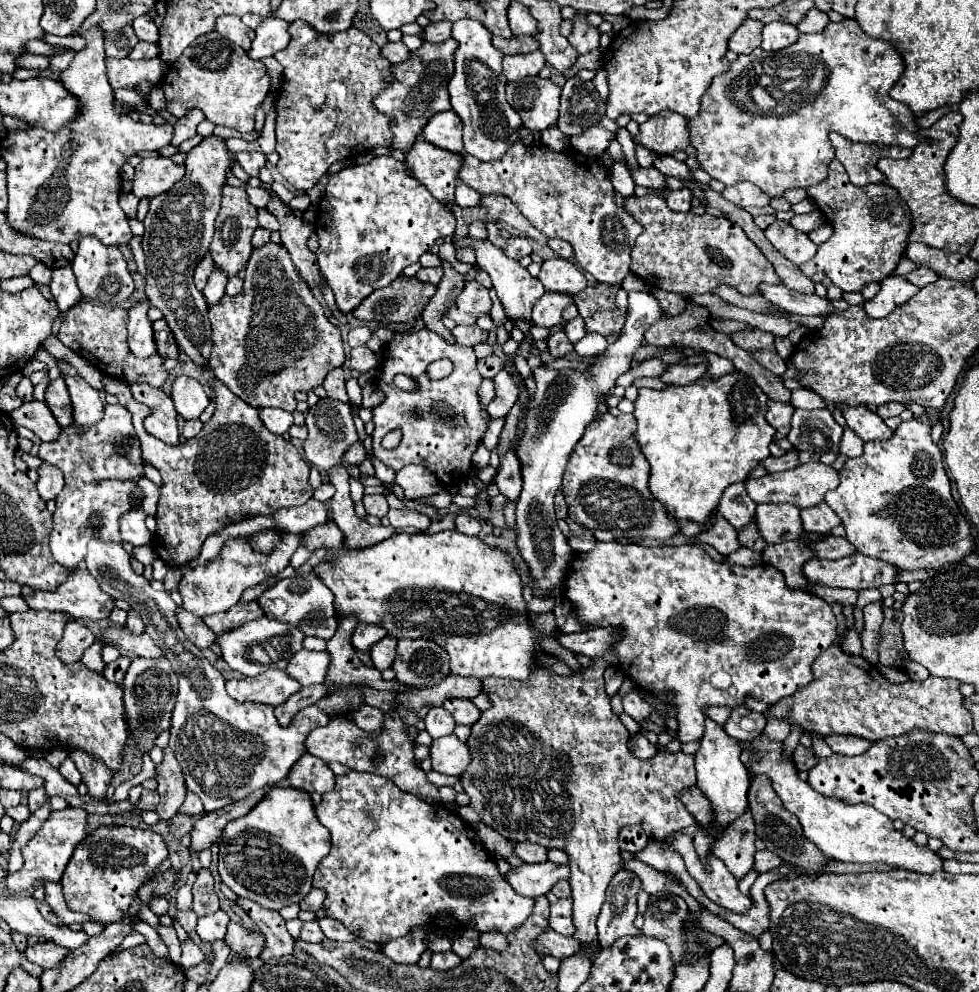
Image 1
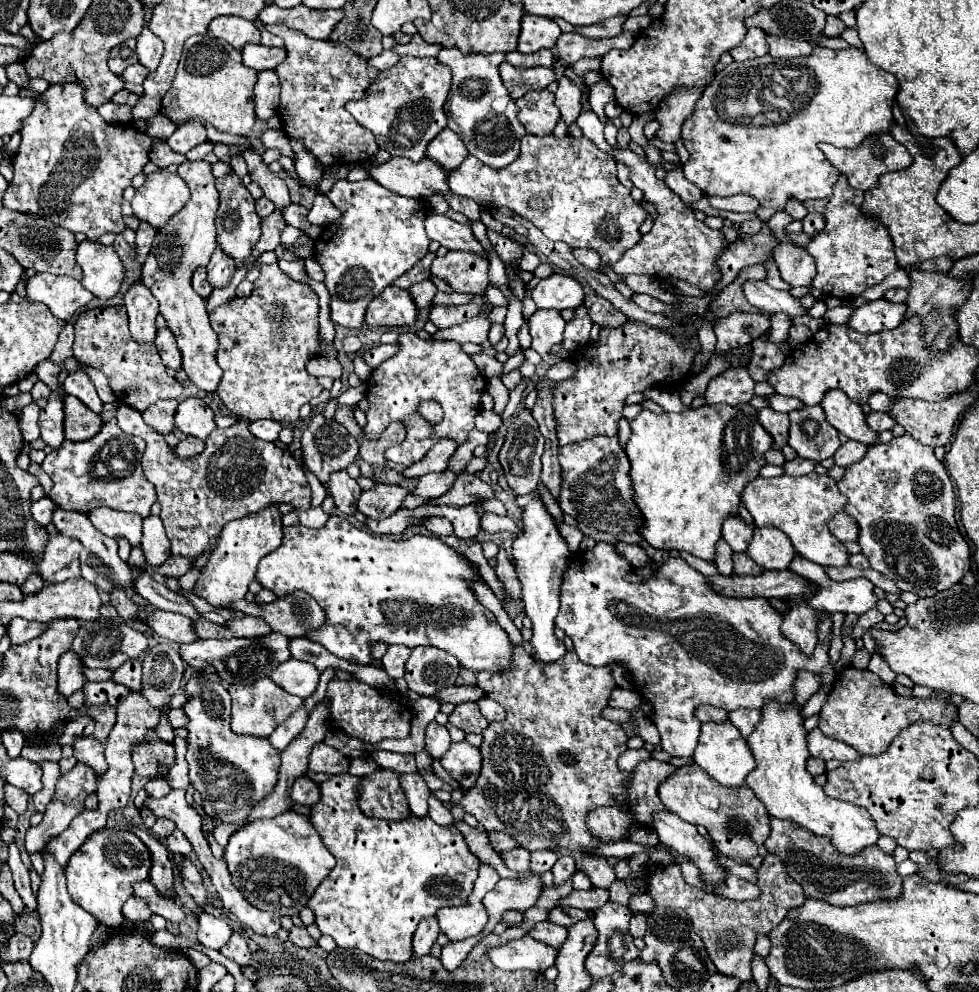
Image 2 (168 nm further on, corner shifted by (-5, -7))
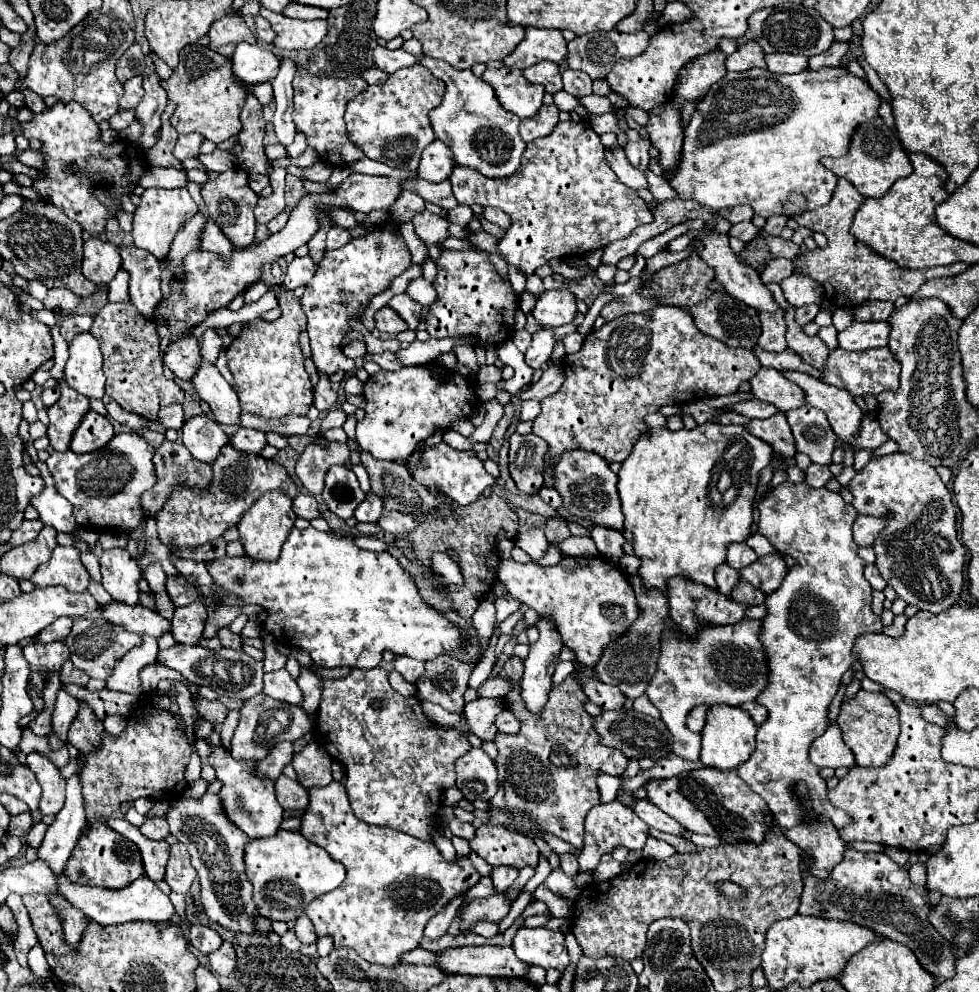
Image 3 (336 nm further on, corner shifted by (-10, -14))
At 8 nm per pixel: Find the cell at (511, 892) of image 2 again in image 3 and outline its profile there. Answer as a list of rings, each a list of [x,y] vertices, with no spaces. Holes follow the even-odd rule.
[[[491,895],[485,899],[473,899],[462,911],[460,930],[466,933],[477,921],[499,923],[509,913],[509,901],[505,895]]]

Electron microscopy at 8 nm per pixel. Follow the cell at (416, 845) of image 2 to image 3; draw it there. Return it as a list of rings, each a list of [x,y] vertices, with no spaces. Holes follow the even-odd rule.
[[[337,781],[309,789],[309,807],[301,817],[299,833],[329,851],[347,871],[347,879],[335,891],[313,899],[305,915],[313,921],[317,937],[333,937],[337,947],[351,947],[369,963],[397,965],[403,953],[419,947],[427,921],[453,895],[471,889],[481,879],[469,857],[447,863],[433,843],[355,819],[345,787]]]

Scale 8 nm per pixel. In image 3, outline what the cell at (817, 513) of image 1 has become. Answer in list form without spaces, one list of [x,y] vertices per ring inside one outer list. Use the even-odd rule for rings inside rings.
[[[859,515],[855,525],[853,525],[853,539],[861,547],[869,547],[877,535],[883,531],[887,525],[885,517],[875,517],[875,515]]]

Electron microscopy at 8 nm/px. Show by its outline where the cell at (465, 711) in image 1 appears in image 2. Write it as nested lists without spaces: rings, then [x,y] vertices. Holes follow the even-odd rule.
[[[476,702],[458,704],[454,708],[454,712],[450,714],[450,722],[454,726],[458,726],[460,730],[474,732],[474,734],[480,734],[488,726],[488,720],[482,716],[482,712],[478,710],[478,704]]]

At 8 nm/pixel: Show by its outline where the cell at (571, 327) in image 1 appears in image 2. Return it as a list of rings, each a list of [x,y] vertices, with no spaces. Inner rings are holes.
[[[584,306],[576,308],[576,316],[566,324],[564,330],[564,342],[562,342],[564,348],[572,352],[580,346],[586,346],[590,342],[590,330],[592,330],[592,320],[588,312],[584,312]]]

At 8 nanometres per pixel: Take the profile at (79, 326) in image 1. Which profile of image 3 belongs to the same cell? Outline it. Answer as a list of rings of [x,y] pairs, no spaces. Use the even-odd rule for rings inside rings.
[[[107,303],[93,317],[91,331],[101,343],[103,373],[107,377],[105,391],[125,411],[155,421],[161,407],[169,403],[183,403],[183,389],[163,375],[163,361],[159,357],[159,335],[153,319],[145,319],[145,315],[141,315],[131,303]]]

